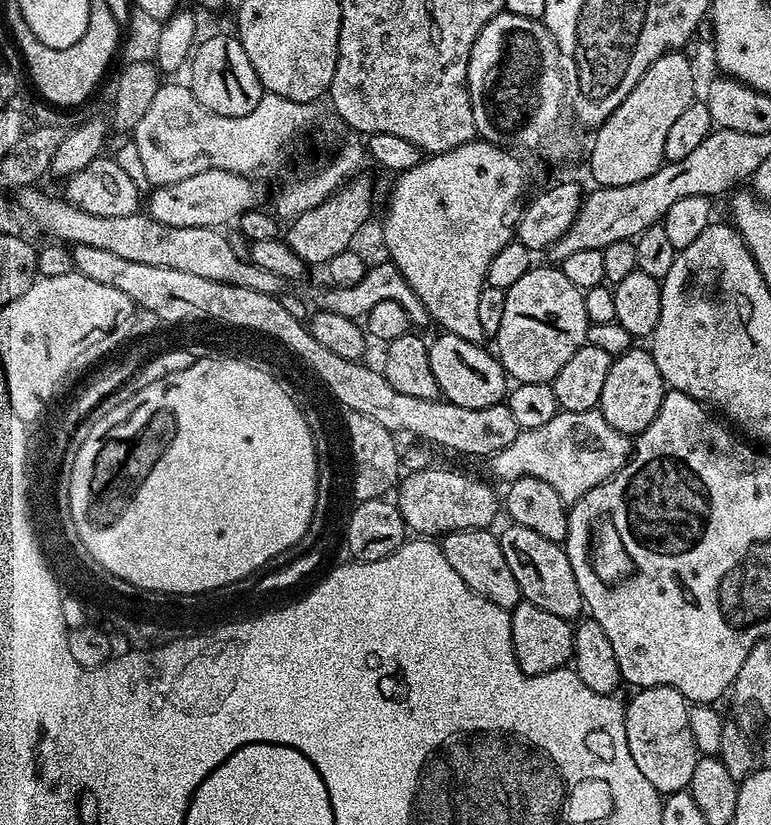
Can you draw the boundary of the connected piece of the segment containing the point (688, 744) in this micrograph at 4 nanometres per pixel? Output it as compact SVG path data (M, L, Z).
M670 686L641 688L631 694L632 701L627 701L624 710L626 742L630 746L630 758L634 758L638 770L642 770L642 775L650 782L650 786L654 786L654 790L658 790L661 794L685 791L690 778L694 778L694 766L698 759L694 734L690 734L689 701Z

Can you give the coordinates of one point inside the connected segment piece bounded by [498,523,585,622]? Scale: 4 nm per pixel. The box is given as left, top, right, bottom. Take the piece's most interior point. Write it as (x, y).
(541, 566)

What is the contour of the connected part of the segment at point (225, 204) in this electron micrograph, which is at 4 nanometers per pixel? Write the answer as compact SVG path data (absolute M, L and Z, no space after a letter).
M202 170L202 174L194 174L190 178L182 178L182 182L162 184L151 189L152 193L146 196L147 215L153 216L158 222L166 226L206 226L207 228L223 229L224 224L239 221L243 212L260 208L264 200L264 188L259 179L252 176L243 176L230 170Z

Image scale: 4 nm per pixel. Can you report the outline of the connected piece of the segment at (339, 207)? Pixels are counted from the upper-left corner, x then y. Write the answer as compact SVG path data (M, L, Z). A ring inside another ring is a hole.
M357 174L344 181L343 186L326 202L314 206L314 210L306 210L302 214L291 217L286 228L286 239L290 250L302 258L306 266L320 264L327 266L330 258L349 251L353 247L352 239L360 232L360 227L368 220L372 212L372 180L365 174Z

